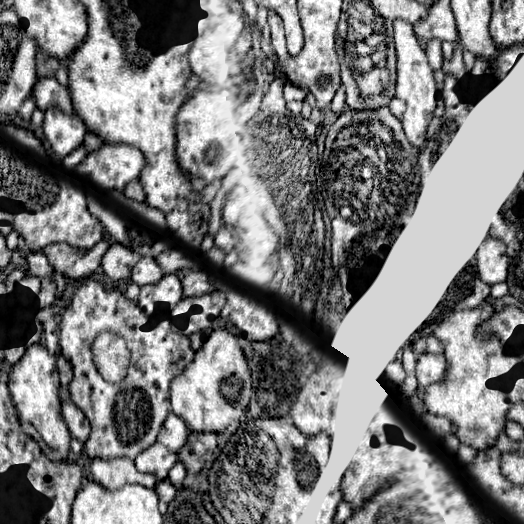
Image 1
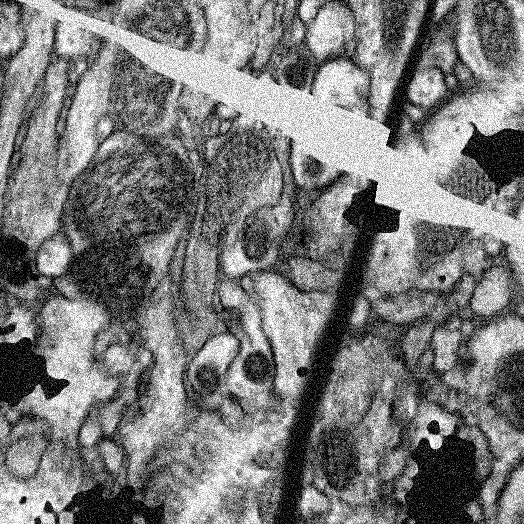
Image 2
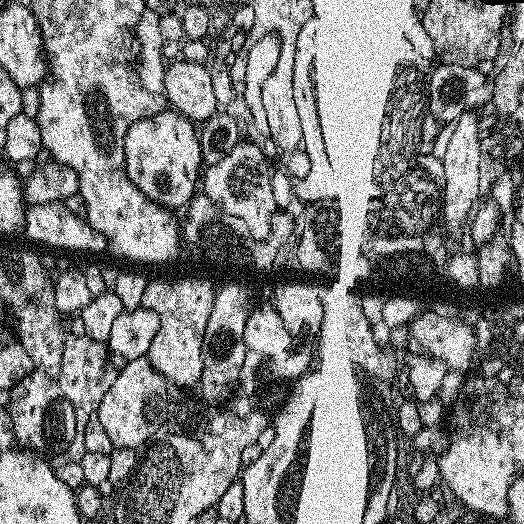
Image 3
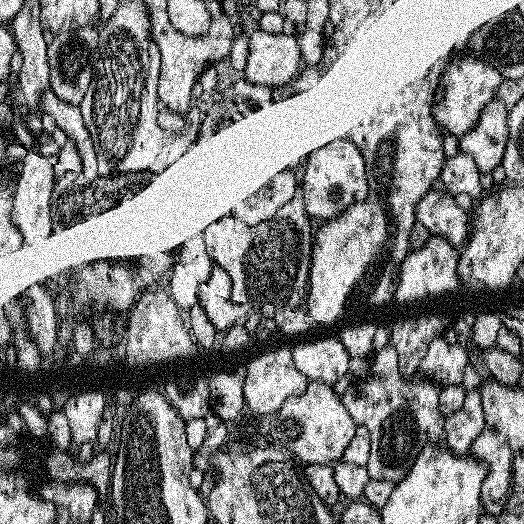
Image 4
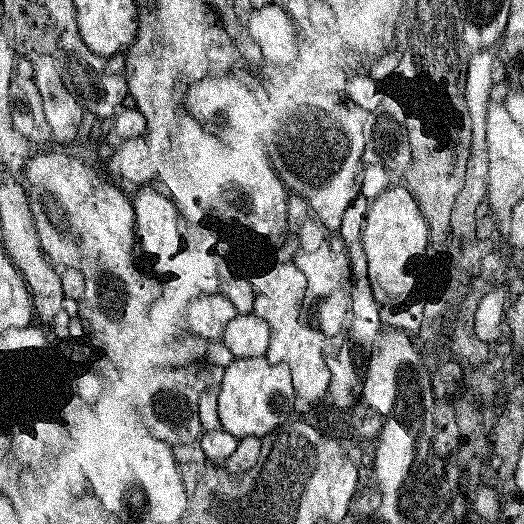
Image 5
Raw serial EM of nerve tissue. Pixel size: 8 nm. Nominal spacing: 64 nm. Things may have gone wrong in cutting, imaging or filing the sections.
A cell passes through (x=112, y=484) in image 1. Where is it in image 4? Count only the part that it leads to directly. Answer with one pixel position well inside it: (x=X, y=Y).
(x=376, y=492)

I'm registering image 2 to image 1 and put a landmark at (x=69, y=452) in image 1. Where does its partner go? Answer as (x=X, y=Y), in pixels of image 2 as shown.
(x=394, y=494)

